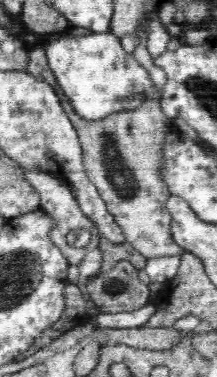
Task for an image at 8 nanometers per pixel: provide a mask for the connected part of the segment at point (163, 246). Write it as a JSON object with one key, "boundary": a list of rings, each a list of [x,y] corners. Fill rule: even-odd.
{"boundary":[[[43,43],[28,48],[28,61],[25,67],[33,77],[49,82],[62,100],[67,118],[74,124],[83,146],[83,163],[86,174],[99,195],[106,203],[108,212],[123,230],[126,241],[130,242],[147,259],[180,256],[185,249],[177,245],[171,233],[172,215],[167,209],[167,199],[172,195],[167,191],[158,175],[160,170],[160,145],[166,127],[172,125],[162,111],[159,101],[147,101],[137,110],[124,110],[103,119],[82,119],[71,107],[69,98],[63,95],[61,86],[56,83],[53,70],[47,61]]]}

